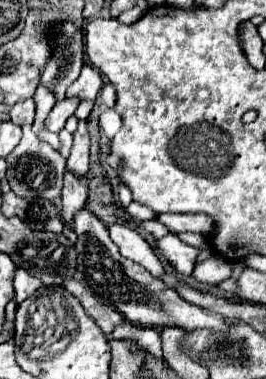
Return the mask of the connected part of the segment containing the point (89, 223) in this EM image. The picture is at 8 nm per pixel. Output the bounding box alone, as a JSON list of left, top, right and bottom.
[72,208,228,332]

